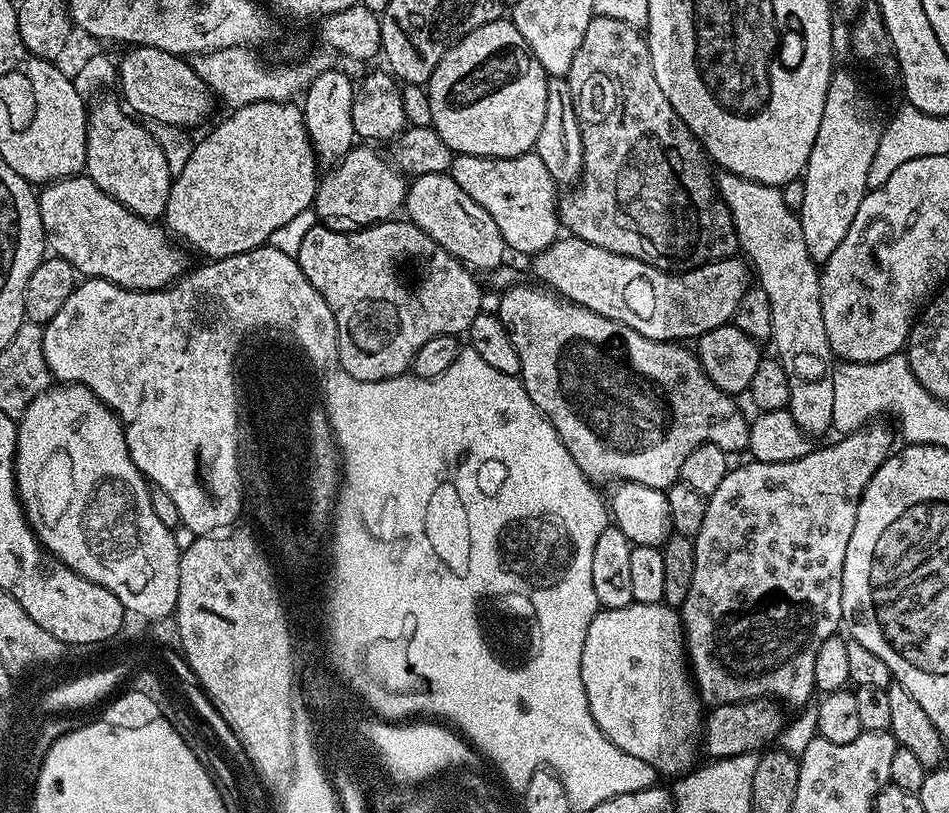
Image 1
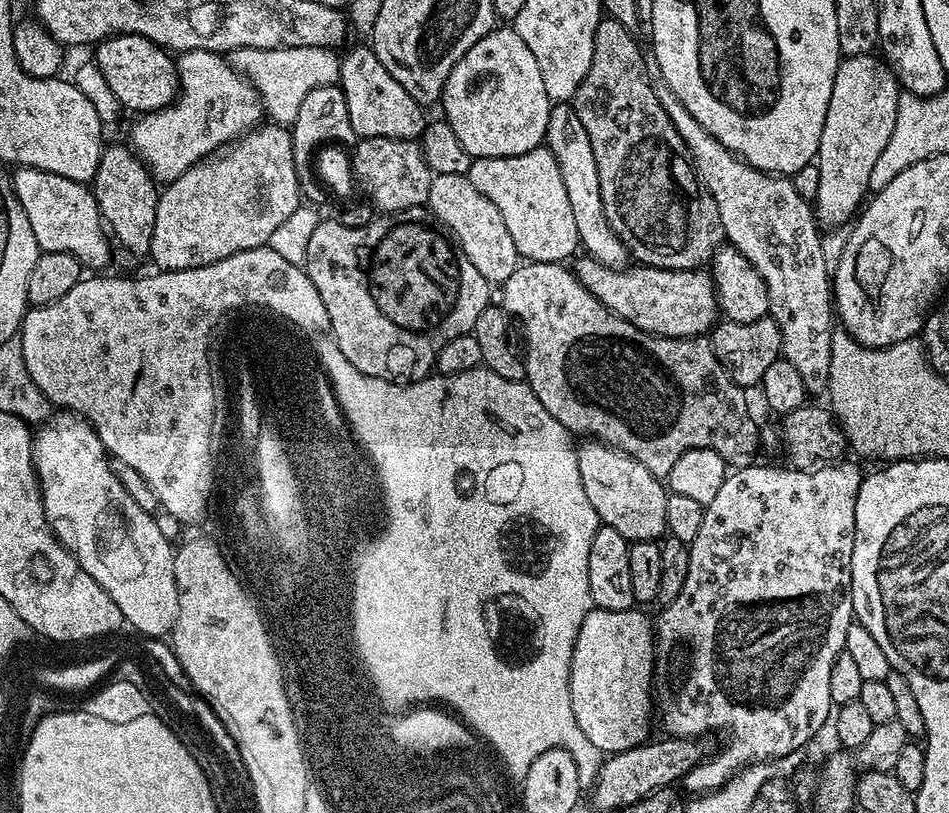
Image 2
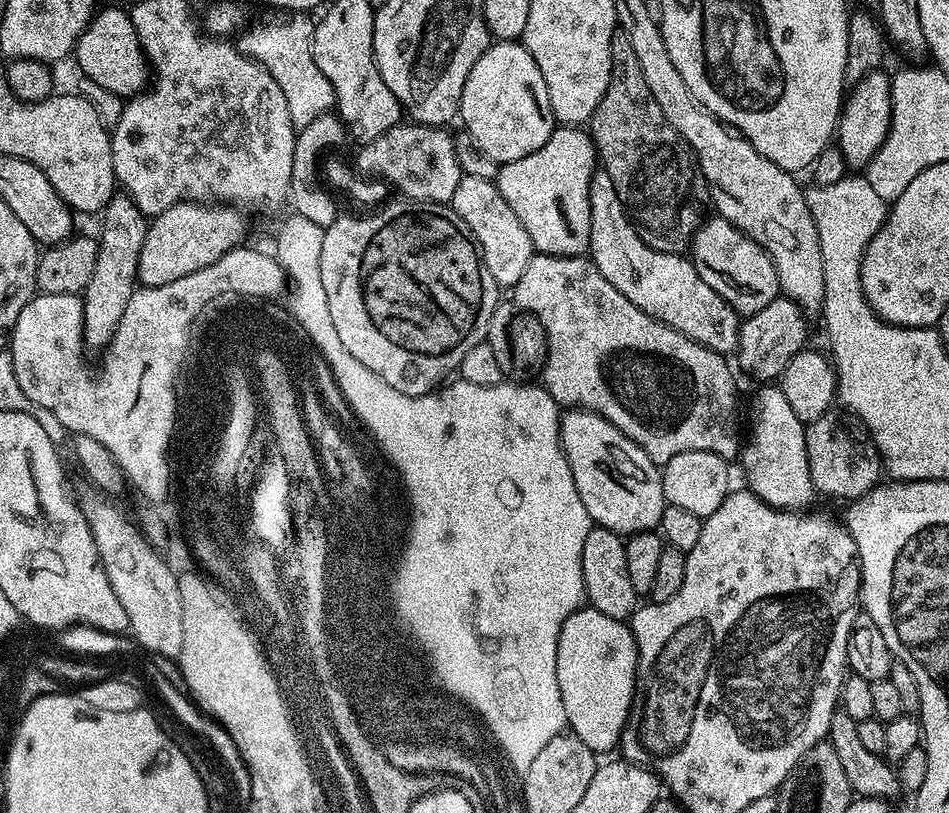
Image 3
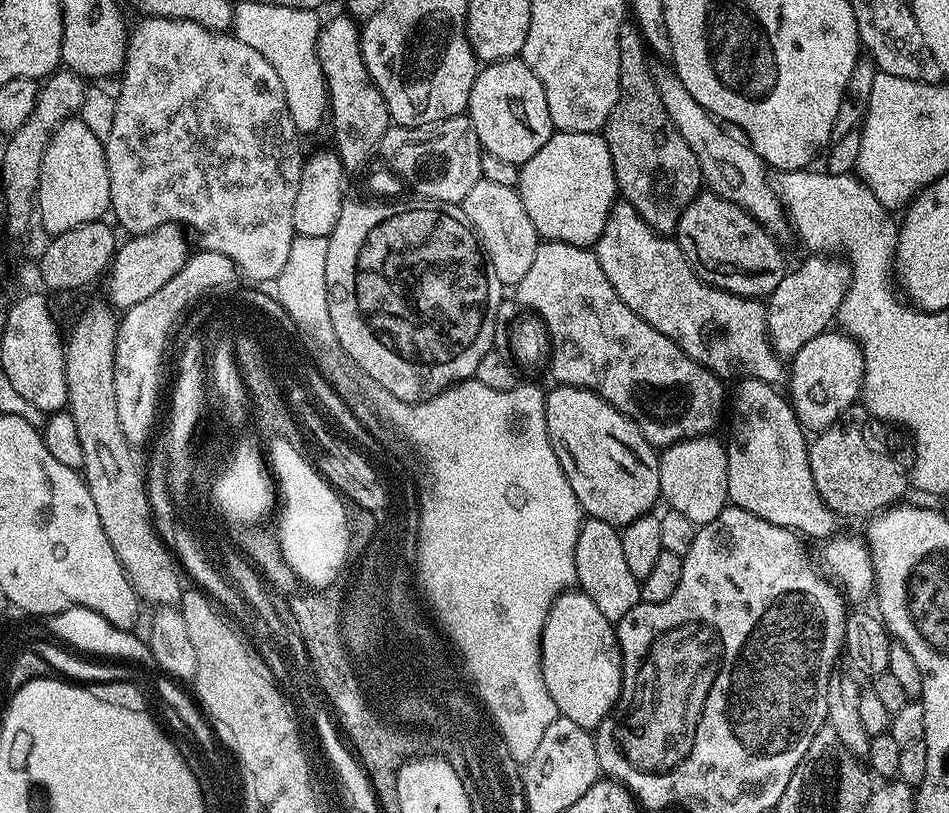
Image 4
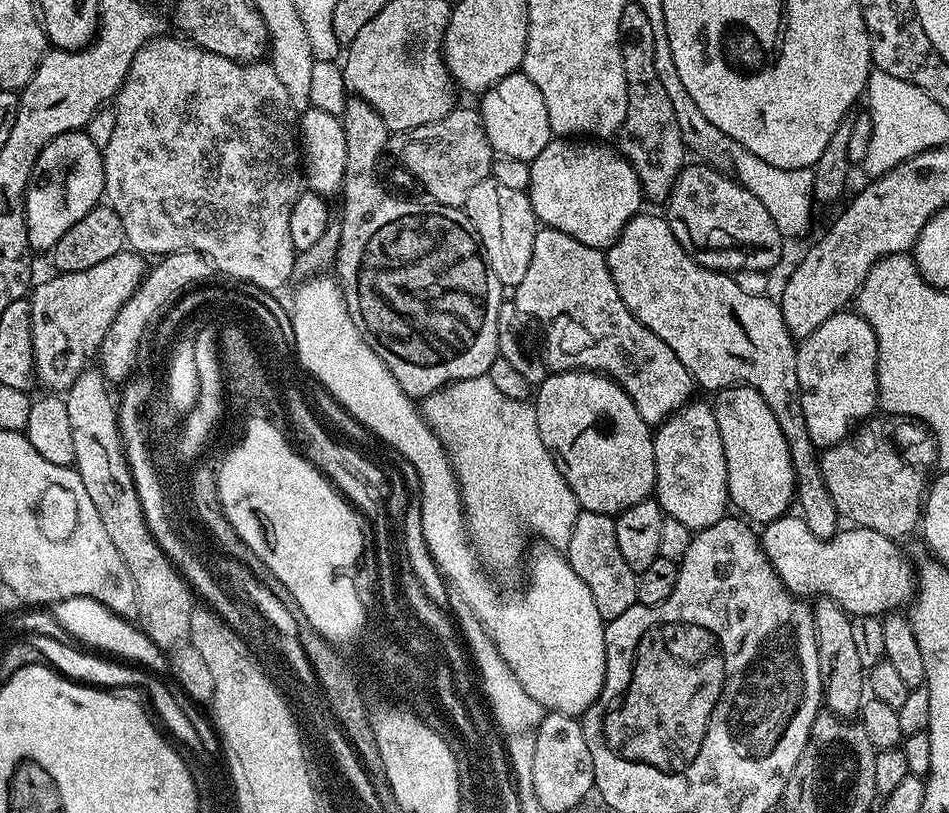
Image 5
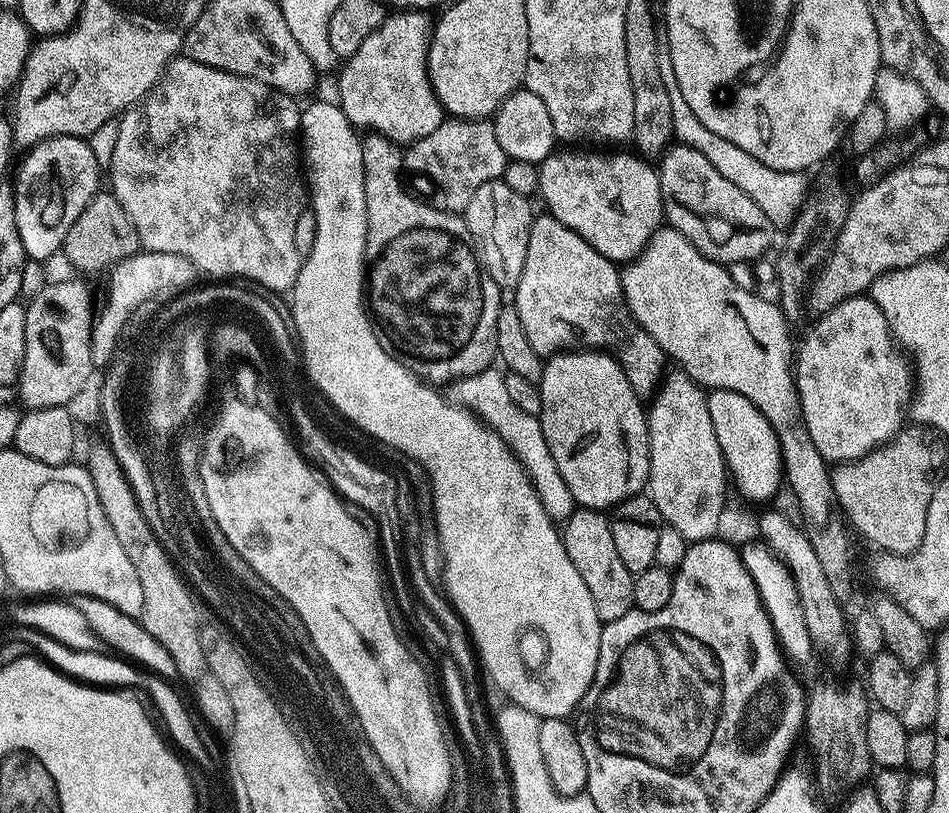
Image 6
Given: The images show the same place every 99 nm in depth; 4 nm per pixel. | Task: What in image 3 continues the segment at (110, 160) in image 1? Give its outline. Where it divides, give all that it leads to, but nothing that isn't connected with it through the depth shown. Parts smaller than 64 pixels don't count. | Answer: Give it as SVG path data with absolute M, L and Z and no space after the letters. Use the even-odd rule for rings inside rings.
M126 194L113 195L105 206L100 220L98 235L98 258L94 262L94 274L82 293L84 302L84 347L103 350L114 336L118 322L138 287L136 270L142 252L142 242L146 242L149 217L138 210L138 206Z

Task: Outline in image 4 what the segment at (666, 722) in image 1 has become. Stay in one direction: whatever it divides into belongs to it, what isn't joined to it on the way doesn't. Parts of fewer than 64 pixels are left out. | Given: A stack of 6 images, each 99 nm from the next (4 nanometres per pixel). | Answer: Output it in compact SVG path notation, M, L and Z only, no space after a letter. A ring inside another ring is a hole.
M579 590L562 592L552 603L552 609L544 623L544 633L540 636L540 669L546 682L546 690L550 698L554 698L557 713L570 718L570 722L578 722L578 726L594 730L615 709L624 677L620 643L616 637L613 621L606 619L598 611L598 606L594 606L594 602L586 598L584 592Z

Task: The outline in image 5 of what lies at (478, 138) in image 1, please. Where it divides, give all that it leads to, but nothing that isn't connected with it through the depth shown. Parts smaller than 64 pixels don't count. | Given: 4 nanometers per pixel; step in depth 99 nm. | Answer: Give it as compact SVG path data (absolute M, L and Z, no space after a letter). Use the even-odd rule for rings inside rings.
M523 71L512 72L502 78L494 86L487 88L479 100L478 111L493 153L531 162L535 156L542 154L542 150L554 138L546 114L546 102L542 102L538 86L534 86L534 82L530 82Z

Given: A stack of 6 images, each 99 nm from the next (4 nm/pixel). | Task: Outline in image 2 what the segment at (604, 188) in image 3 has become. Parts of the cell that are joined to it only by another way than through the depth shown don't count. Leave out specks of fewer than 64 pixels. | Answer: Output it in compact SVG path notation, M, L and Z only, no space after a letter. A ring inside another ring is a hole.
M568 102L553 103L552 113L544 135L546 147L552 151L558 162L558 170L562 174L562 182L566 185L566 194L570 198L570 210L574 210L574 226L578 226L579 247L598 262L611 268L622 268L629 263L628 247L614 234L610 222L606 222L606 212L602 210L602 196L598 186L598 162L594 162L594 150L590 150L590 138L586 134L586 126L578 118L575 107Z

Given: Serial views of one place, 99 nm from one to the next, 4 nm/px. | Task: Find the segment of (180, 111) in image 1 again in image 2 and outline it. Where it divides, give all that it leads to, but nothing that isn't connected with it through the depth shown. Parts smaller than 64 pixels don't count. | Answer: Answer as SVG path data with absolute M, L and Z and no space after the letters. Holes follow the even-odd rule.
M109 36L95 45L94 52L94 63L102 70L110 90L114 90L121 109L147 114L168 107L176 99L180 90L176 60L154 42L141 36Z

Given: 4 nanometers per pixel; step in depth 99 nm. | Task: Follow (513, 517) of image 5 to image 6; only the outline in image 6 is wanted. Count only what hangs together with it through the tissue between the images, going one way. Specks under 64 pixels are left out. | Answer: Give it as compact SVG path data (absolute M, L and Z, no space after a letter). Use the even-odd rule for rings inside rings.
M493 366L482 370L478 374L470 374L461 380L454 380L450 385L450 399L453 404L459 404L473 412L476 419L483 420L506 442L506 446L522 462L532 480L534 490L550 518L557 522L567 520L574 510L574 501L570 494L570 486L566 486L562 474L550 454L550 446L546 446L546 438L542 434L539 416L526 414L510 398L506 390L504 372L499 367Z

